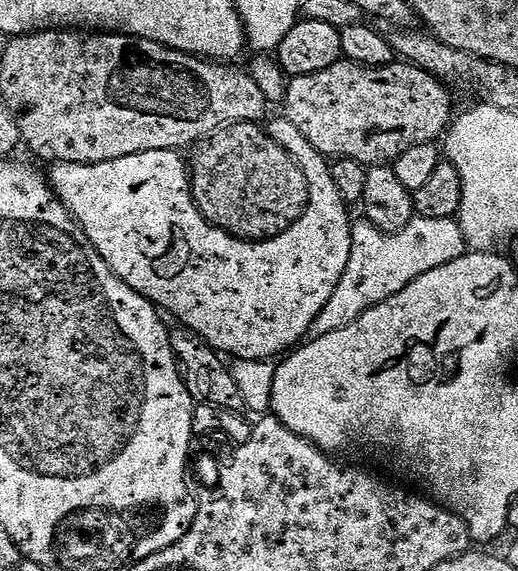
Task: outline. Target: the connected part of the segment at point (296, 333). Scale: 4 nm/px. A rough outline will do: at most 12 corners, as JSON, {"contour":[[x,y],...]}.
{"contour":[[267,122],[308,206],[209,225],[174,149],[53,164],[131,289],[221,355],[295,350],[350,263],[329,158]]}

